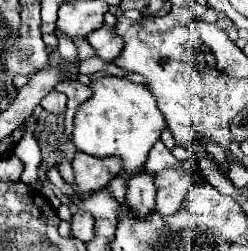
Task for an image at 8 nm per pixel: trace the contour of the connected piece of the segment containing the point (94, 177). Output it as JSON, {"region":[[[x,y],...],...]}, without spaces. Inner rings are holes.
{"region":[[[76,152],[76,156],[72,158],[70,164],[72,164],[72,172],[74,172],[74,182],[82,194],[106,188],[108,182],[112,178],[116,178],[122,170],[122,162],[116,156],[96,158],[96,156],[88,156],[84,152]]]}

